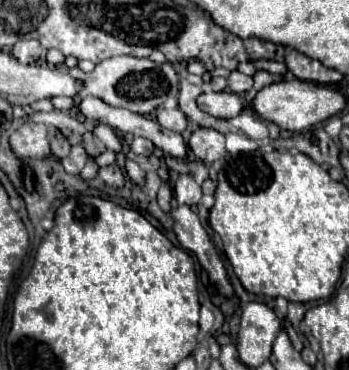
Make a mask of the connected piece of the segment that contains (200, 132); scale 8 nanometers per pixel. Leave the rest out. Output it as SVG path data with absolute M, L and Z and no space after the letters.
M198 128L190 140L188 140L190 150L194 152L196 158L200 158L206 164L212 164L220 158L224 158L226 148L224 148L224 134L212 128Z

